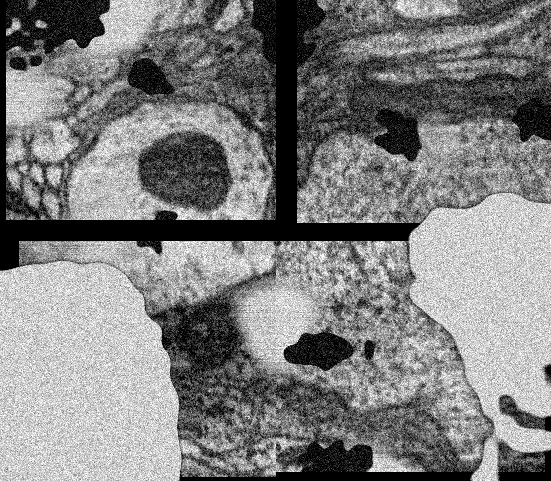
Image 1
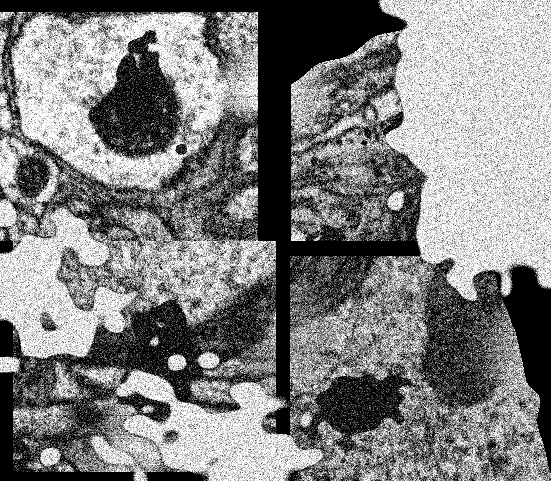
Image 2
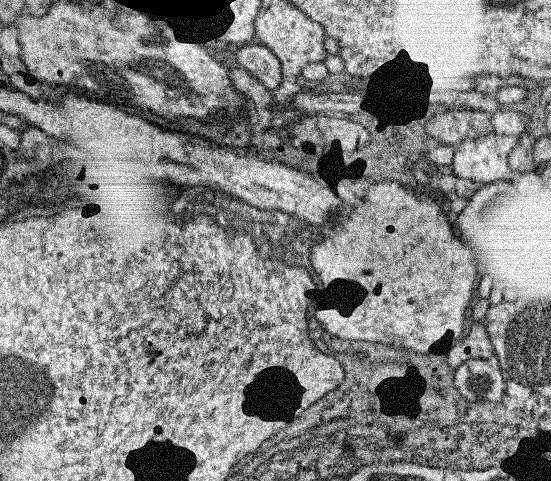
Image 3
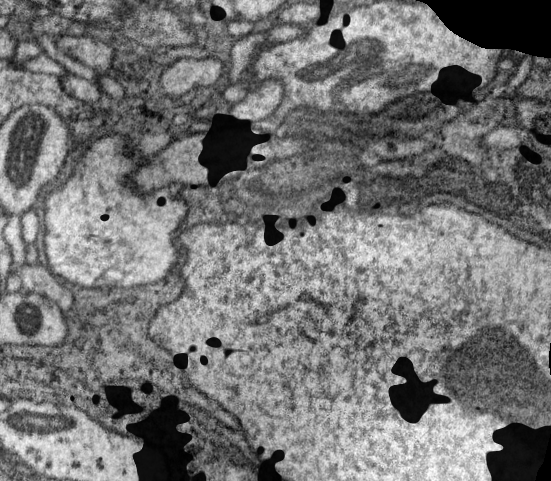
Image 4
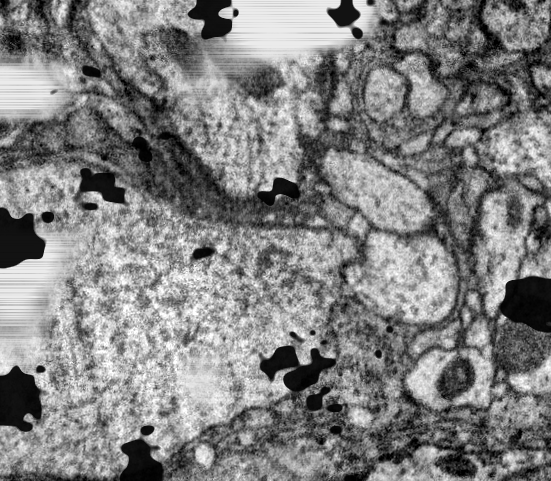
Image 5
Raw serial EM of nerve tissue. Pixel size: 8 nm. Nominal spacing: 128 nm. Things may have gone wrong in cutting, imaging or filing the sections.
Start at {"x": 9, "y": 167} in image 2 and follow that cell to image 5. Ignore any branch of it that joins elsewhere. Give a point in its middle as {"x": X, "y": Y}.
{"x": 507, "y": 213}

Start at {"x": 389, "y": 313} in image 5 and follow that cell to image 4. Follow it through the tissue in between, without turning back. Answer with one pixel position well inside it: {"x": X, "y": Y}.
{"x": 95, "y": 221}

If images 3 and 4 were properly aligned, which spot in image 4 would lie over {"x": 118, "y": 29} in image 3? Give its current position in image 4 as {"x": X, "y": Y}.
{"x": 427, "y": 14}

